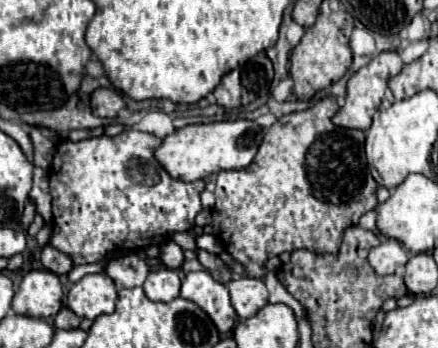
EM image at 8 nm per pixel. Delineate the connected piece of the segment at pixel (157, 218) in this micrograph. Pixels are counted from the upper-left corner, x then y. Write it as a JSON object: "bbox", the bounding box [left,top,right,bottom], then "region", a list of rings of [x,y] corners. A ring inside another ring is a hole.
{"bbox":[49,130,205,266],"region":[[[125,130],[117,136],[99,136],[79,142],[71,142],[63,136],[57,142],[49,170],[53,196],[53,236],[49,244],[67,254],[73,266],[99,262],[113,250],[143,250],[155,240],[165,240],[175,232],[189,232],[193,228],[195,216],[201,210],[199,194],[205,188],[205,182],[195,180],[185,184],[181,180],[173,180],[153,156],[159,144],[161,140],[157,136],[139,130]]]}

